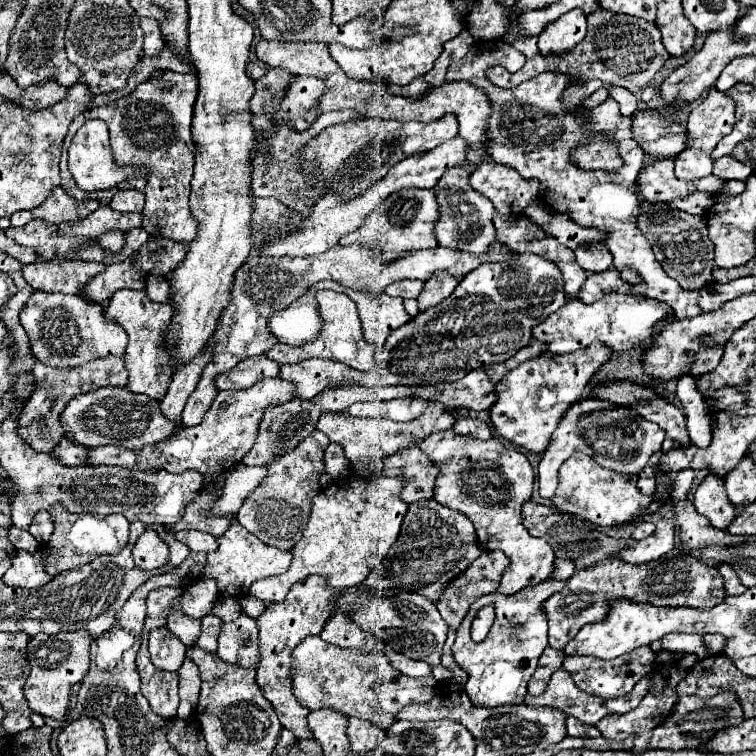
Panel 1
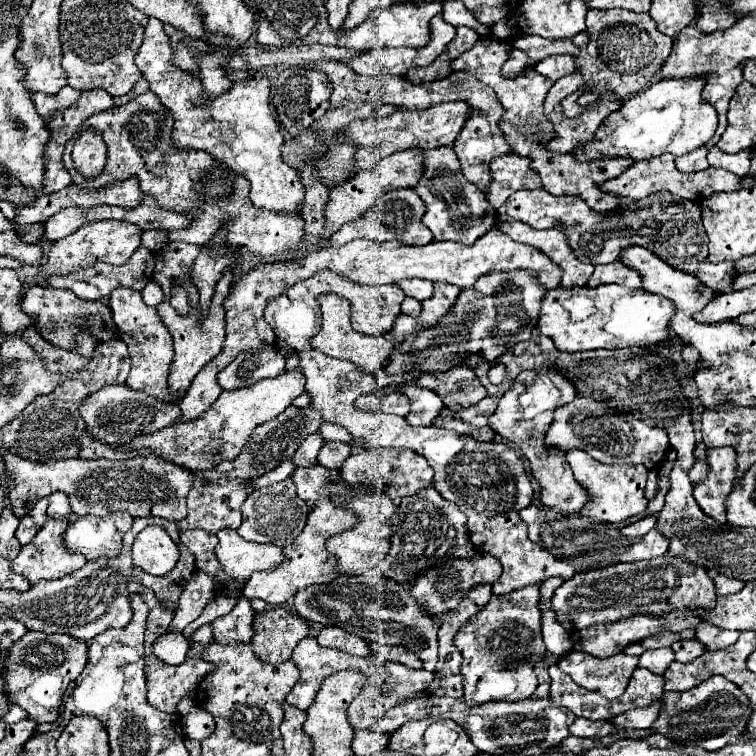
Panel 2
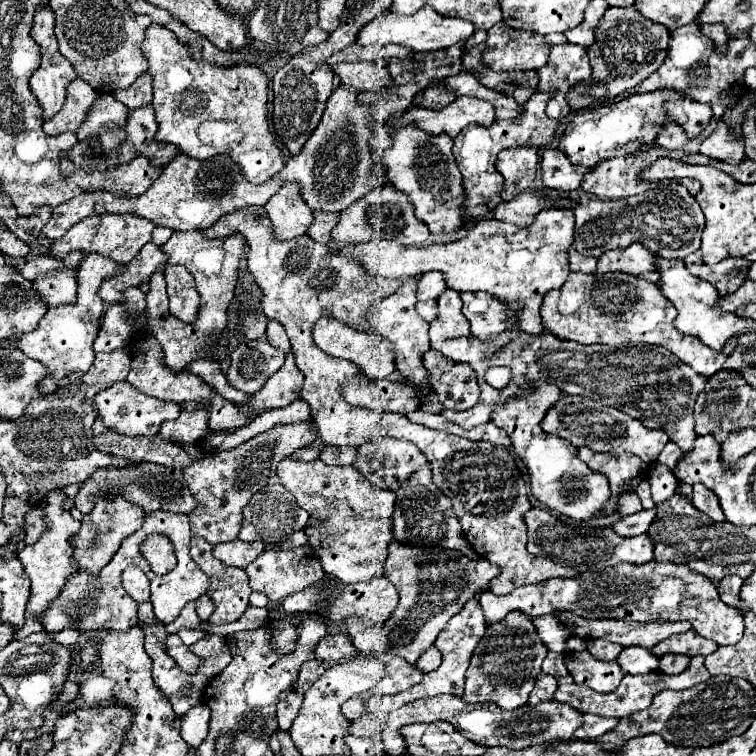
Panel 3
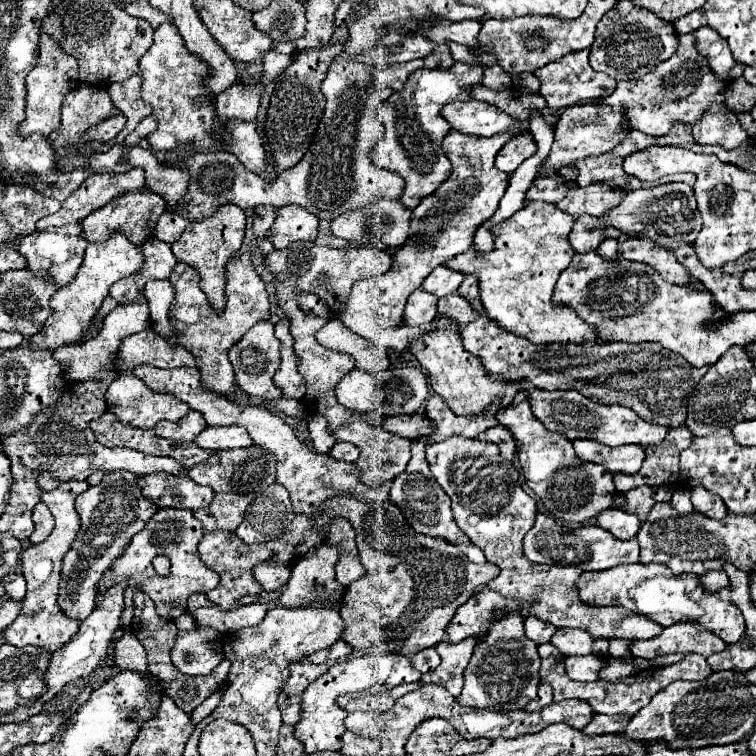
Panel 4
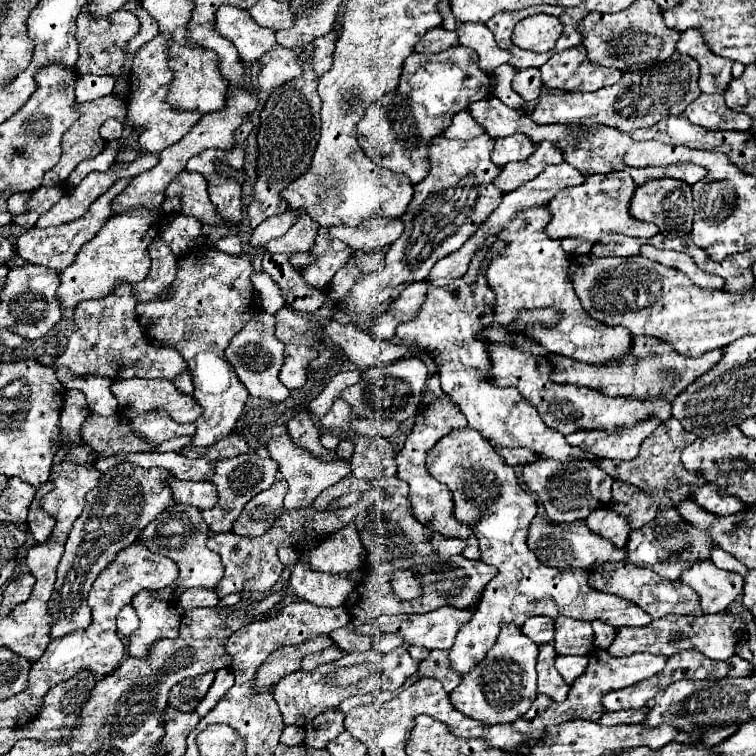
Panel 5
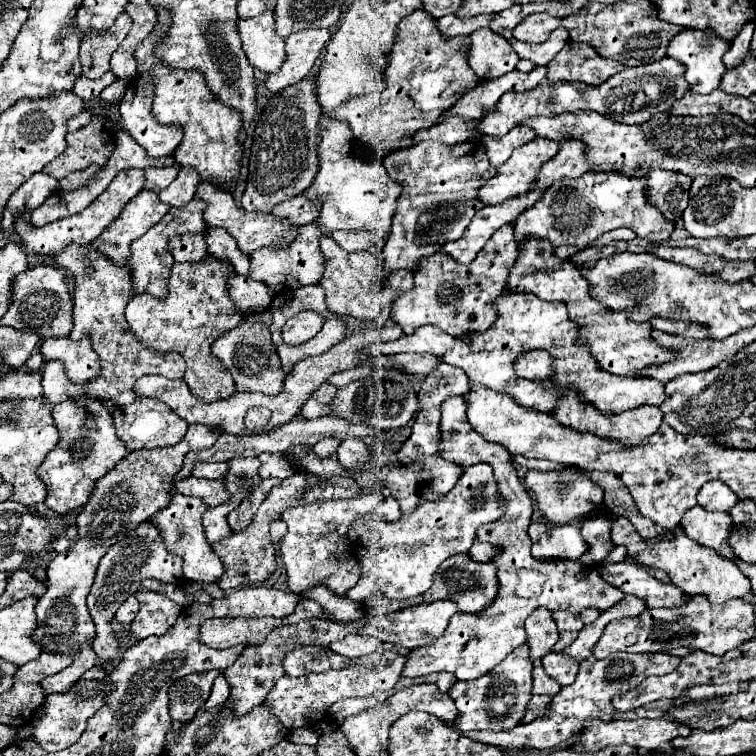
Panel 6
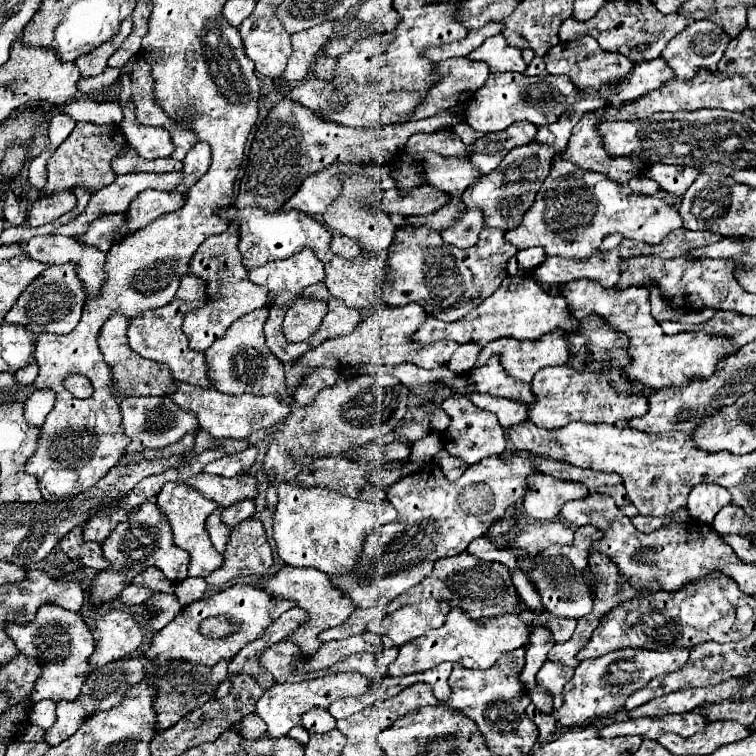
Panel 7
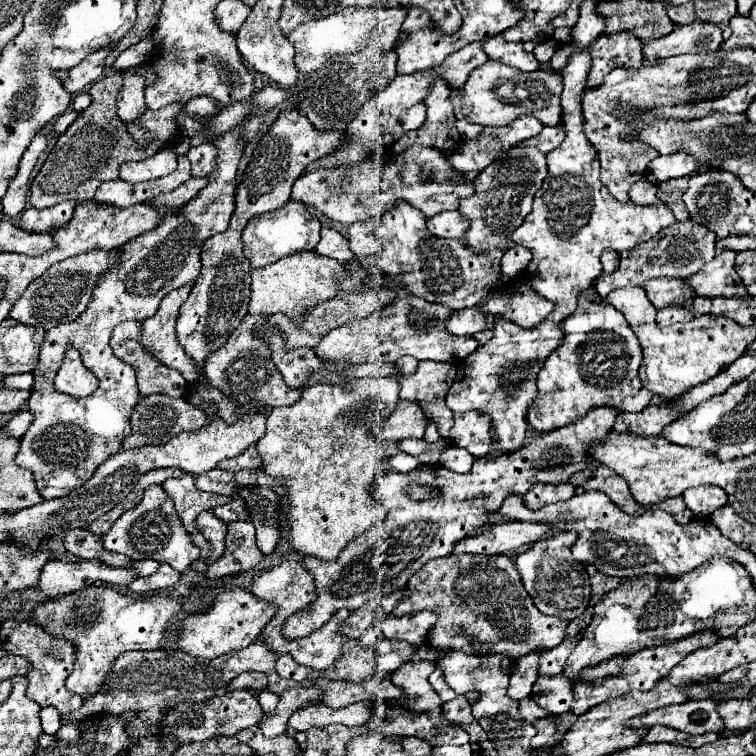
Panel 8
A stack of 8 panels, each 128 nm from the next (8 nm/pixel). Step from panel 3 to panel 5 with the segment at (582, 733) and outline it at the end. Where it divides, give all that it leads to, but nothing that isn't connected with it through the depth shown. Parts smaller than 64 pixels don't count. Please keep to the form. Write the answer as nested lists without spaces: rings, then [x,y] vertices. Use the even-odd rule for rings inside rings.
[[[640,708],[636,712],[604,712],[602,720],[598,720],[598,724],[640,724],[640,720],[644,720],[644,712],[646,708]]]

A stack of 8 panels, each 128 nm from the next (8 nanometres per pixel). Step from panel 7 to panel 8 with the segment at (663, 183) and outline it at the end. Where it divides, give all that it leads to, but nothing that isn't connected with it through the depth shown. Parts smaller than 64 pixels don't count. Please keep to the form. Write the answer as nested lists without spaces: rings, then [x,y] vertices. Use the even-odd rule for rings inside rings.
[[[678,152],[672,156],[658,156],[648,164],[650,172],[646,172],[646,180],[652,184],[662,184],[672,178],[690,176],[694,174],[694,168],[696,168],[696,160],[686,152]]]

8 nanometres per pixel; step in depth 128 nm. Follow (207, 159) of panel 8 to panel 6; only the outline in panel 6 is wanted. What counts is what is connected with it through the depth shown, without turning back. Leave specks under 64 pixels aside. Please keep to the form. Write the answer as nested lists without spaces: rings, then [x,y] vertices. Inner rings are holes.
[[[182,168],[178,178],[168,188],[164,188],[158,196],[160,196],[160,200],[164,204],[174,206],[174,208],[182,208],[182,206],[186,206],[194,198],[198,182],[200,182],[200,176],[196,176],[194,170]]]

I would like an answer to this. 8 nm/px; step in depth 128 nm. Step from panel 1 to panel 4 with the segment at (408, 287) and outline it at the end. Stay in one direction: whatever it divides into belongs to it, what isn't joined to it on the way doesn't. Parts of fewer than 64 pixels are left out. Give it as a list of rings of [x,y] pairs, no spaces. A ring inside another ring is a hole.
[[[440,266],[440,268],[434,268],[430,272],[430,276],[422,282],[422,290],[432,292],[434,296],[442,298],[442,296],[454,292],[462,280],[464,280],[464,276],[460,276],[458,272],[452,272],[450,268]]]

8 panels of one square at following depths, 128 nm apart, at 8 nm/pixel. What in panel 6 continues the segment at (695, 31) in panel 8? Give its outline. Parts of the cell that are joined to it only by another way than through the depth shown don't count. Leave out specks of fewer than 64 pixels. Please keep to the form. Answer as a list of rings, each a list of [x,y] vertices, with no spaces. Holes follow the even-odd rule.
[[[682,30],[668,46],[668,56],[686,64],[686,80],[692,92],[710,94],[720,86],[726,72],[722,56],[728,48],[730,46],[720,44],[716,36],[708,36],[708,32]]]

